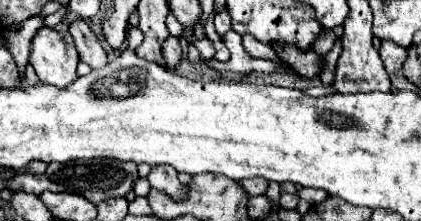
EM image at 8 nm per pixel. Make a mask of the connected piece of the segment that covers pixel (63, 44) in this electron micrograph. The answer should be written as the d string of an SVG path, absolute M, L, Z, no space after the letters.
M43 26L31 40L29 60L43 84L65 88L77 80L75 70L79 64L79 54L69 32L65 34Z

